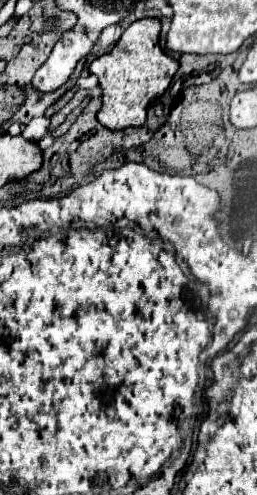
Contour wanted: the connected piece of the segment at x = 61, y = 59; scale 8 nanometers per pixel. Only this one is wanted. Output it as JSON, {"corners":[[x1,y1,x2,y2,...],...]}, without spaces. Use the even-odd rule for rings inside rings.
{"corners":[[68,30,56,42,50,58,36,70,32,78,32,86,38,92,54,92,72,76,78,60,90,52,94,42,86,32]]}

